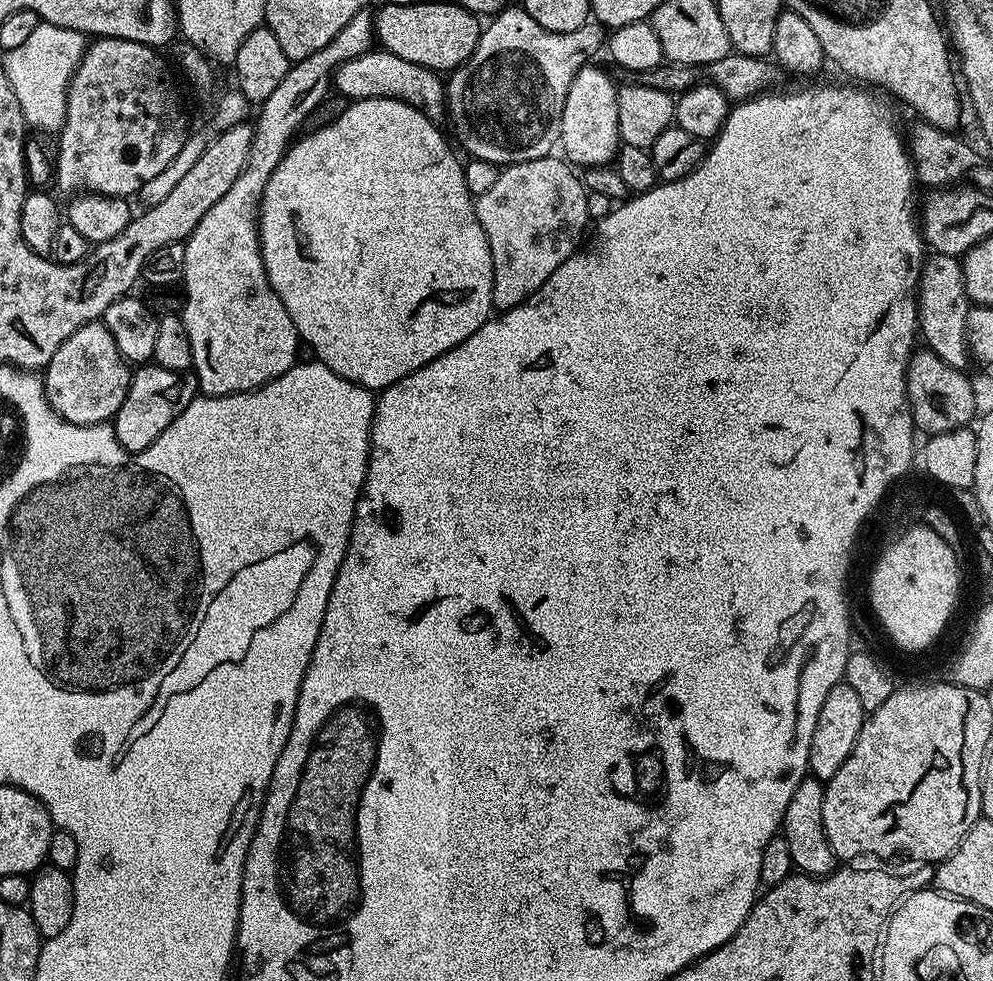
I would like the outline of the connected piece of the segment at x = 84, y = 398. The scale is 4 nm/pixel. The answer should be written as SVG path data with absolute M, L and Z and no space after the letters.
M93 322L74 330L62 346L50 358L47 368L43 369L44 393L53 410L66 422L86 426L87 424L103 424L111 421L118 414L122 402L126 398L126 390L132 381L132 372L127 360L122 358L118 346L114 346L114 338L110 330L102 322Z

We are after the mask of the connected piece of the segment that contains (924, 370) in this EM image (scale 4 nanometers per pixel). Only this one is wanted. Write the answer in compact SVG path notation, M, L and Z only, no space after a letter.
M927 350L913 351L912 360L908 363L908 405L912 411L912 423L919 431L921 428L924 434L937 436L950 430L967 428L973 423L977 415L976 392L968 381L968 374L942 362L938 354Z

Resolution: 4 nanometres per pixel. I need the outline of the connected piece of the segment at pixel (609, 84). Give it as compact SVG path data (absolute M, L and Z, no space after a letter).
M587 64L580 68L575 75L570 89L567 90L566 102L563 103L562 110L562 130L560 131L559 145L563 155L568 162L575 167L605 167L609 165L617 154L620 147L618 135L618 102L619 92L617 83L613 83L611 78L595 64Z

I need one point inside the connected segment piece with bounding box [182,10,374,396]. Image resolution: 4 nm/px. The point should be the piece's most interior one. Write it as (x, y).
(241, 338)

